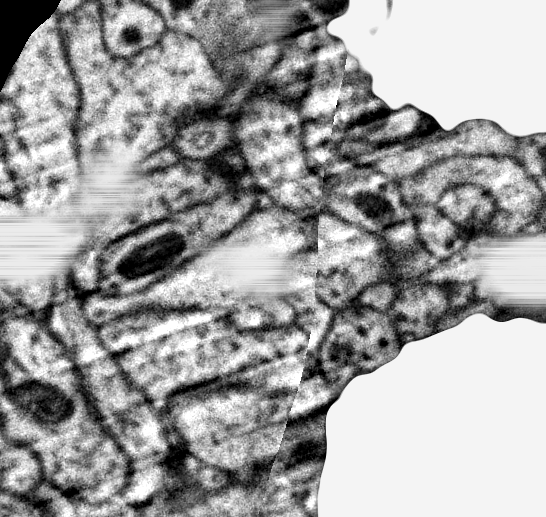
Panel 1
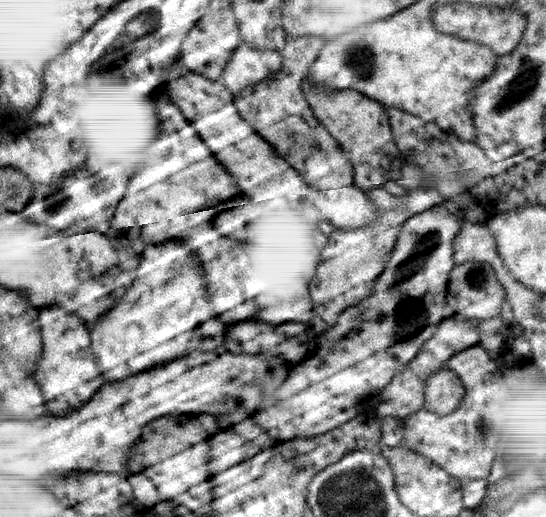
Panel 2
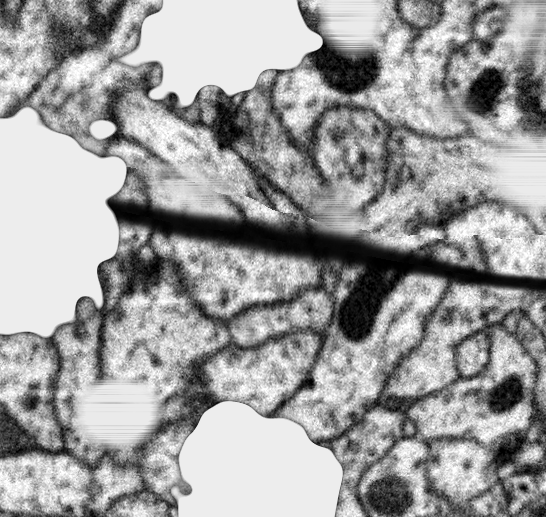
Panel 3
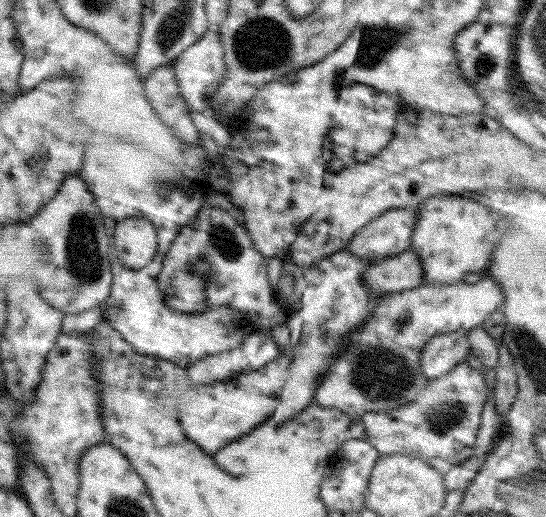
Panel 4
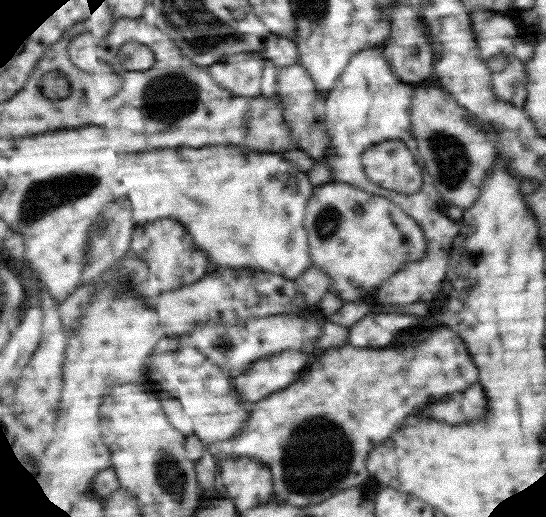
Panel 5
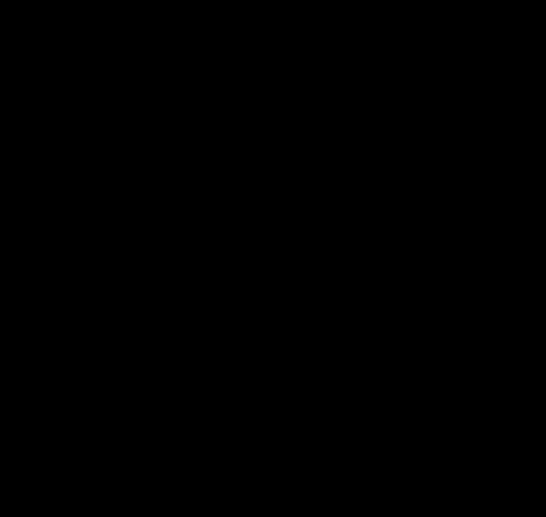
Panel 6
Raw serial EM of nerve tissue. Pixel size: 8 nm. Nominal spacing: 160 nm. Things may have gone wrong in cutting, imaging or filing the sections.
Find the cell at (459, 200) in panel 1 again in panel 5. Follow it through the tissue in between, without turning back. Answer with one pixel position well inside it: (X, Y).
(249, 481)

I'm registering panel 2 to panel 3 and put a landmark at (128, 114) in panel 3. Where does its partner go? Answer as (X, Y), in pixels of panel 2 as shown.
(151, 76)

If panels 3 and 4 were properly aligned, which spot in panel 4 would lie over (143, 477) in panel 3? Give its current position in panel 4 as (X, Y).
(88, 506)

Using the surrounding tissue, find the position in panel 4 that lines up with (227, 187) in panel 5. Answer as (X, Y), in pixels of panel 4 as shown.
(276, 148)

